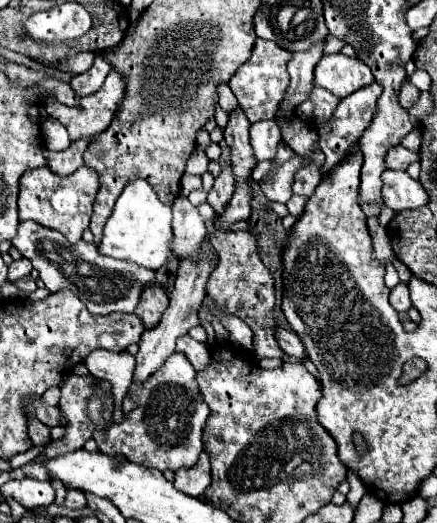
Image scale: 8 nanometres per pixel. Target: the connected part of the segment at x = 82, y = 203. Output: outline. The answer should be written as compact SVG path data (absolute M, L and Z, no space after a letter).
M46 166L38 170L28 170L20 178L20 192L18 192L20 220L34 220L46 228L54 228L62 232L70 242L78 242L84 230L88 230L98 186L100 186L98 174L86 166L76 170L68 178L60 178L58 174L46 170Z

